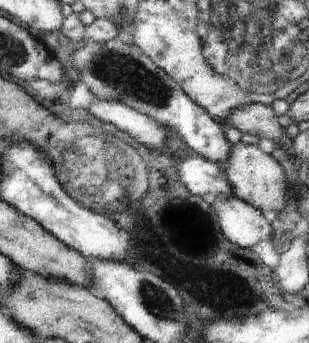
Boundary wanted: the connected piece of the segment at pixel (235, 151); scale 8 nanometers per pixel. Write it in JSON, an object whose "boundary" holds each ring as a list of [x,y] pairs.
{"boundary":[[[232,145],[224,170],[234,196],[262,212],[272,210],[278,214],[284,208],[287,194],[284,171],[280,163],[268,153],[262,152],[258,145]]]}

